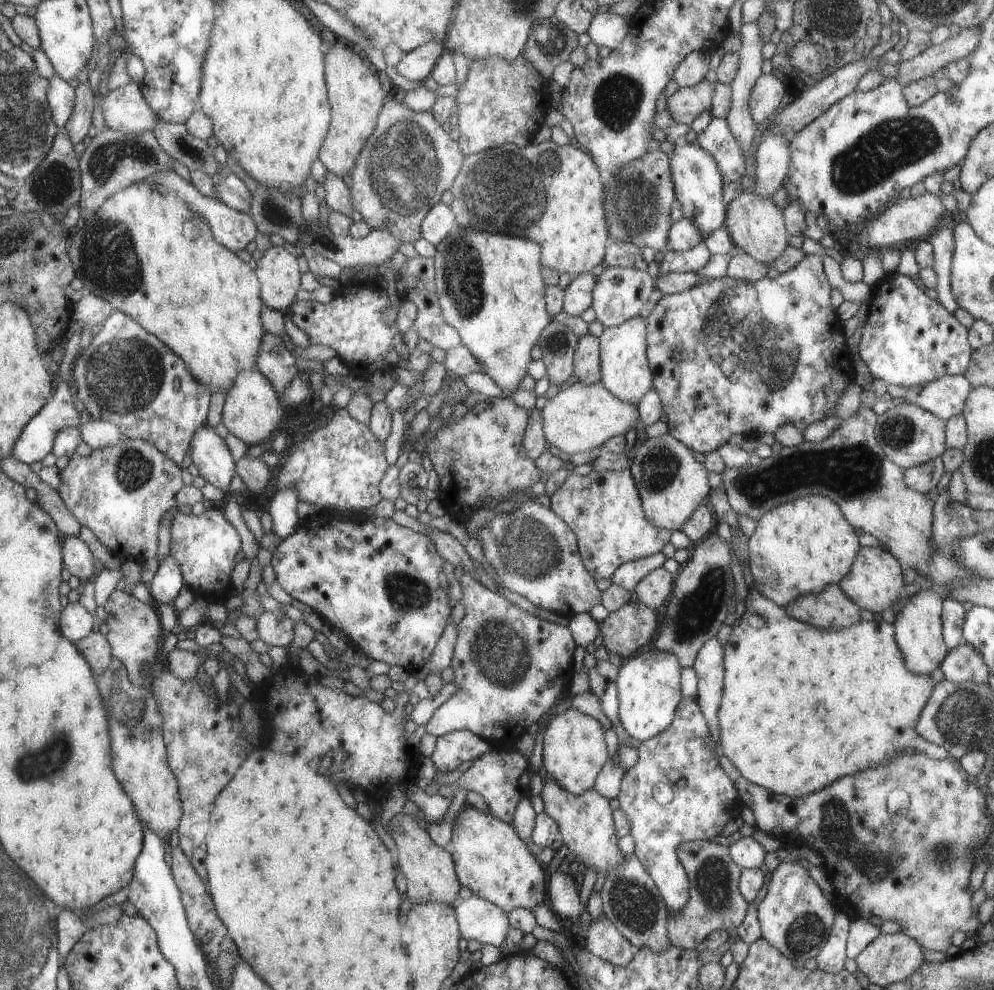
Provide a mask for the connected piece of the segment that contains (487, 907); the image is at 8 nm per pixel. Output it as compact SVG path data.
M472 895L459 900L454 906L454 914L466 940L476 940L486 945L501 947L508 928L507 915L495 903Z

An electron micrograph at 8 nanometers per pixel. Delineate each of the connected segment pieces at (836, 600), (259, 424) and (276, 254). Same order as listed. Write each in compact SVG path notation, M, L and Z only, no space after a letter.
M837 583L825 585L818 593L803 593L789 601L783 610L794 619L807 624L815 624L819 628L847 628L857 625L859 608L847 598Z
M257 368L252 371L239 372L231 389L225 393L222 405L222 423L228 432L249 448L267 442L270 434L283 428L283 412L279 406L277 394L271 382Z
M271 245L256 261L255 274L258 275L261 284L262 304L285 314L287 306L293 302L295 292L299 288L299 270L295 256L285 252L285 246Z

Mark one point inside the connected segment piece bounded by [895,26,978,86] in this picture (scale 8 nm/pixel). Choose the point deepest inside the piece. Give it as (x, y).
(956, 46)

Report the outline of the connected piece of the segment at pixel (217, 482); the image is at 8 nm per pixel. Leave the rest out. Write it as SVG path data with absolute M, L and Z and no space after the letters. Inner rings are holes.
M208 425L198 426L190 438L190 449L189 458L198 474L223 494L228 491L229 481L235 473L233 460L225 441L217 432Z

